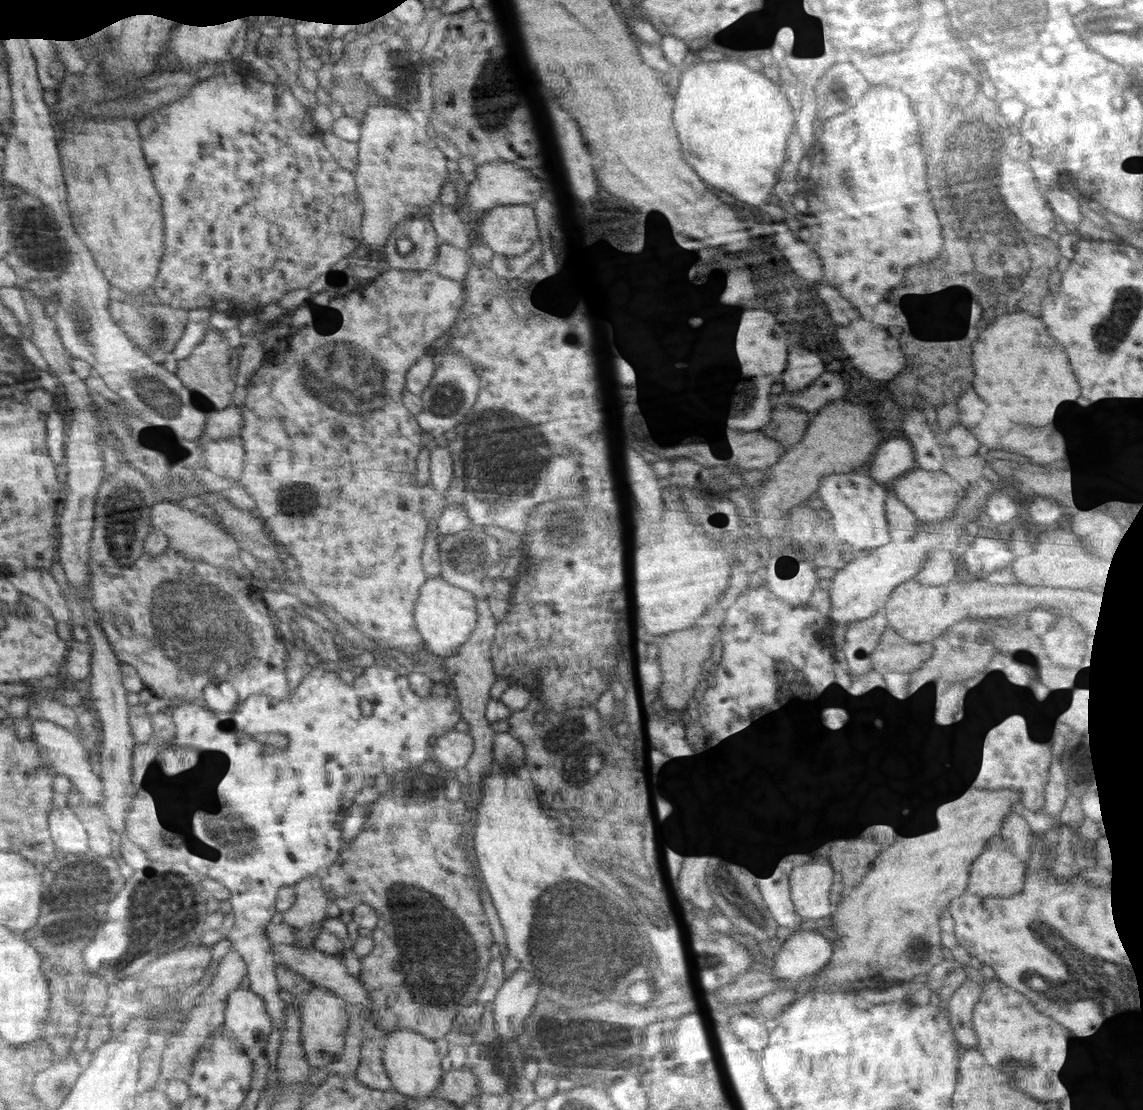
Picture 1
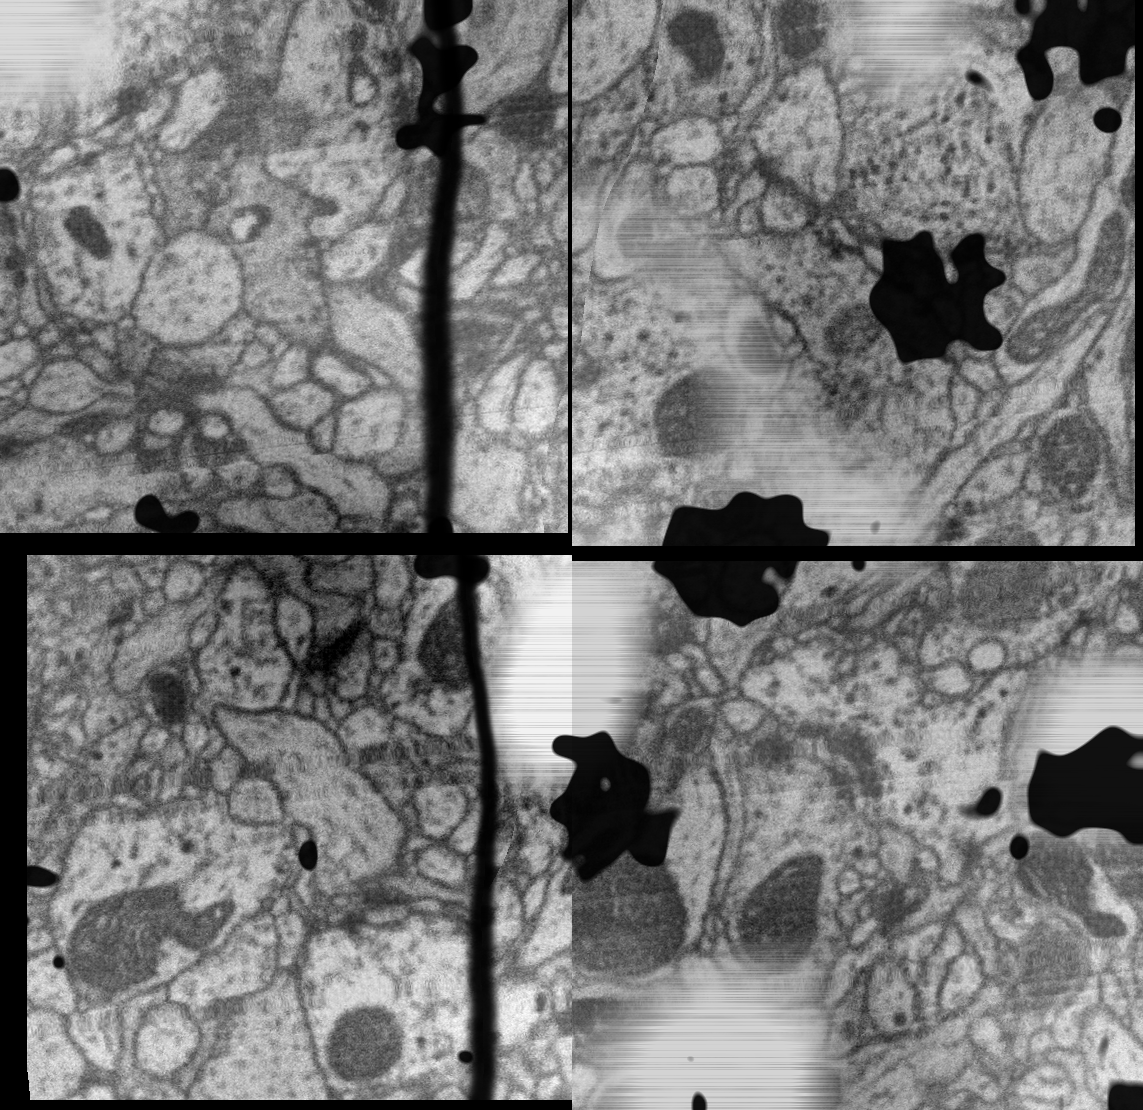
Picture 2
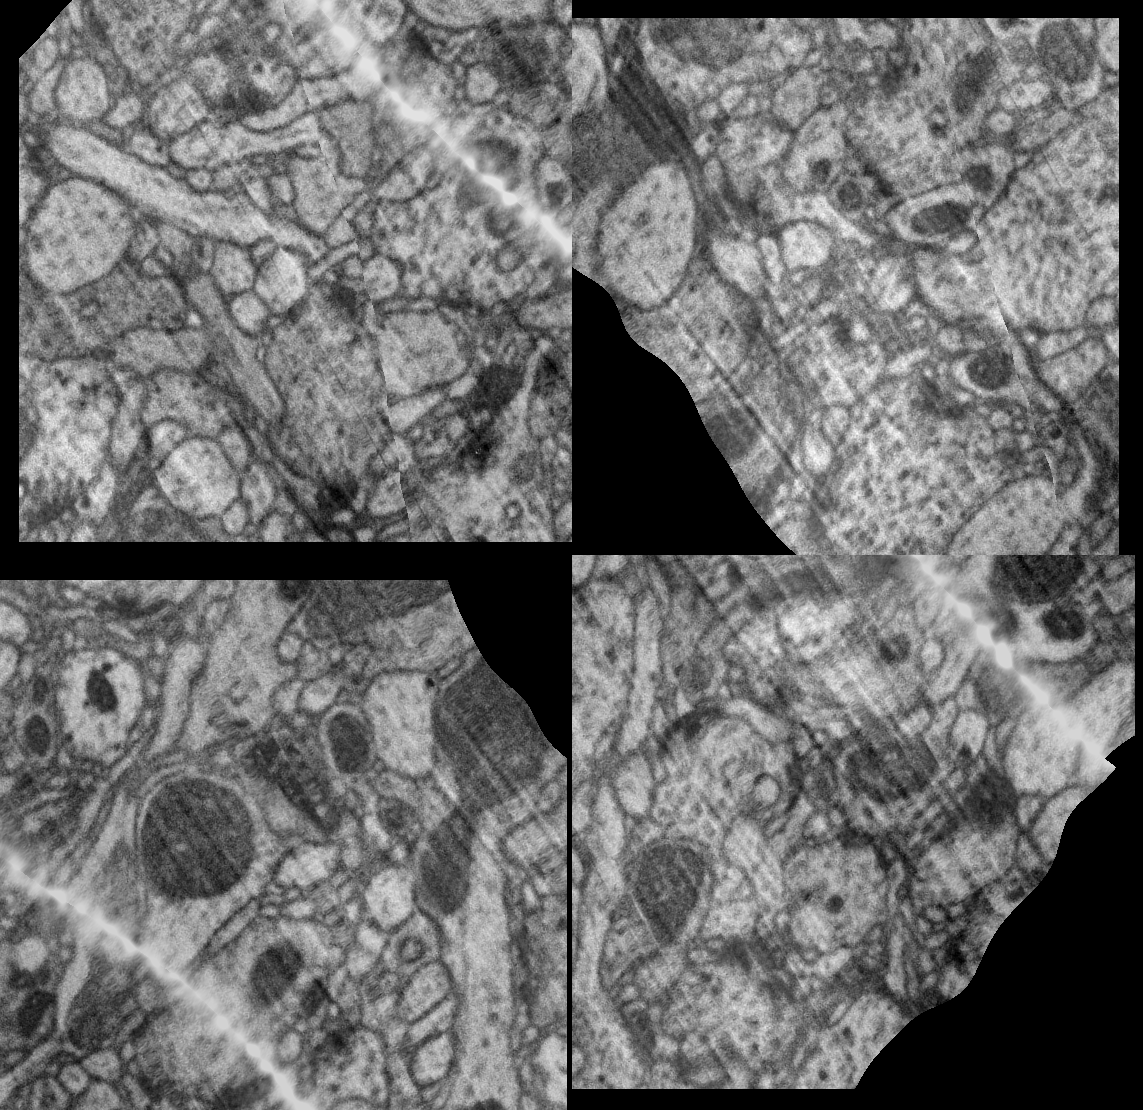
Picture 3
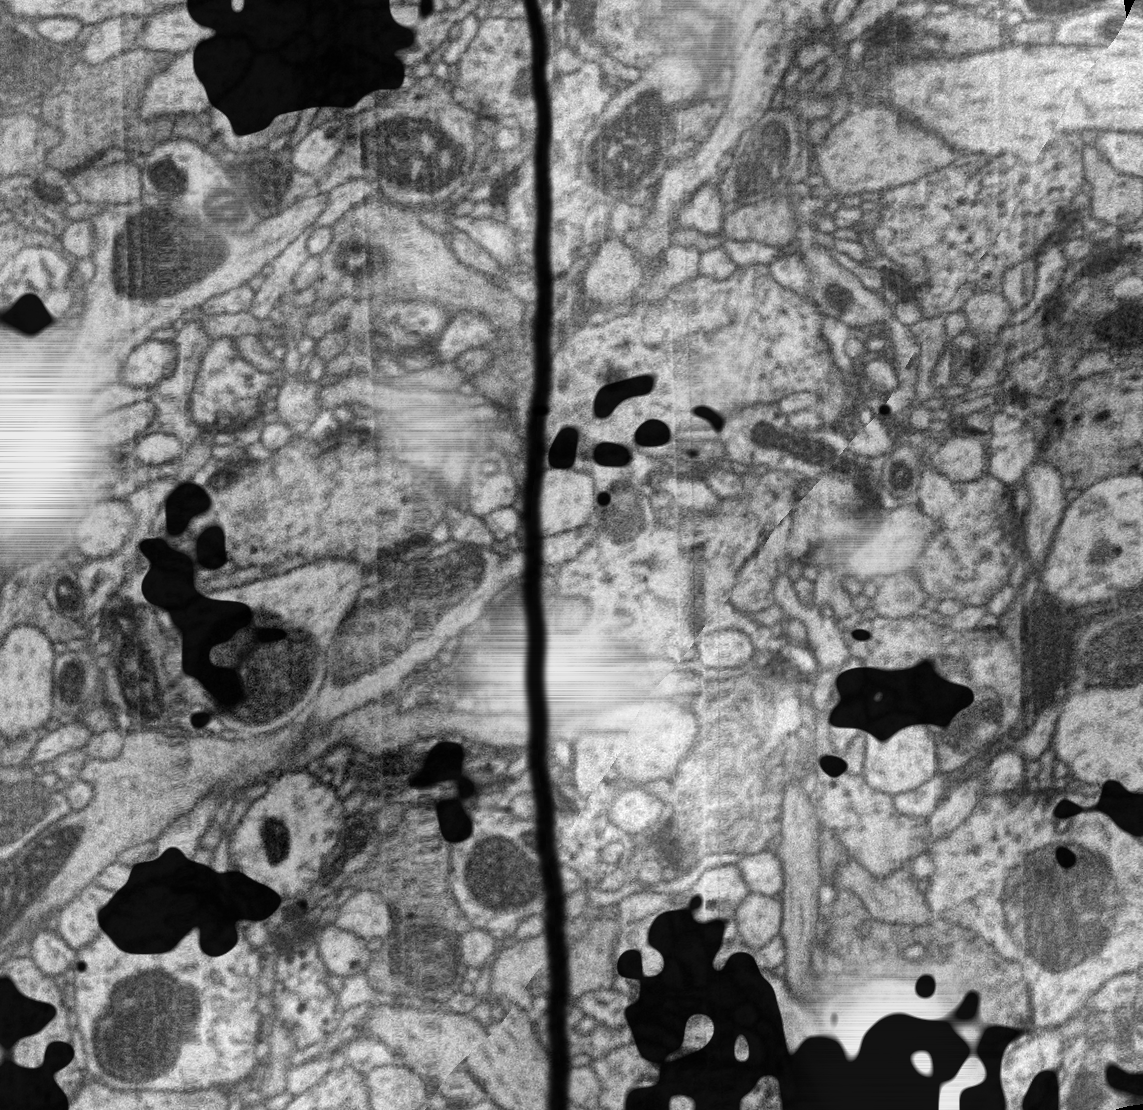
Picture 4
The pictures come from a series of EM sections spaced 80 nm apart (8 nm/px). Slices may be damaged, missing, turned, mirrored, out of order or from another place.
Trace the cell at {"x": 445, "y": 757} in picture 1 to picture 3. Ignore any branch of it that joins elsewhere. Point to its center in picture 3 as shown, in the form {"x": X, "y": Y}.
{"x": 104, "y": 1063}

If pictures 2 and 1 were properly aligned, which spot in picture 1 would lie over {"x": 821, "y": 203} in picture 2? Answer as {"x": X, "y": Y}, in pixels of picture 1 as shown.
{"x": 374, "y": 250}

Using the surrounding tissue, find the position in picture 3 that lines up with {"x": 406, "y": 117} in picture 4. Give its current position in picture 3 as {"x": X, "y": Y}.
{"x": 906, "y": 801}

